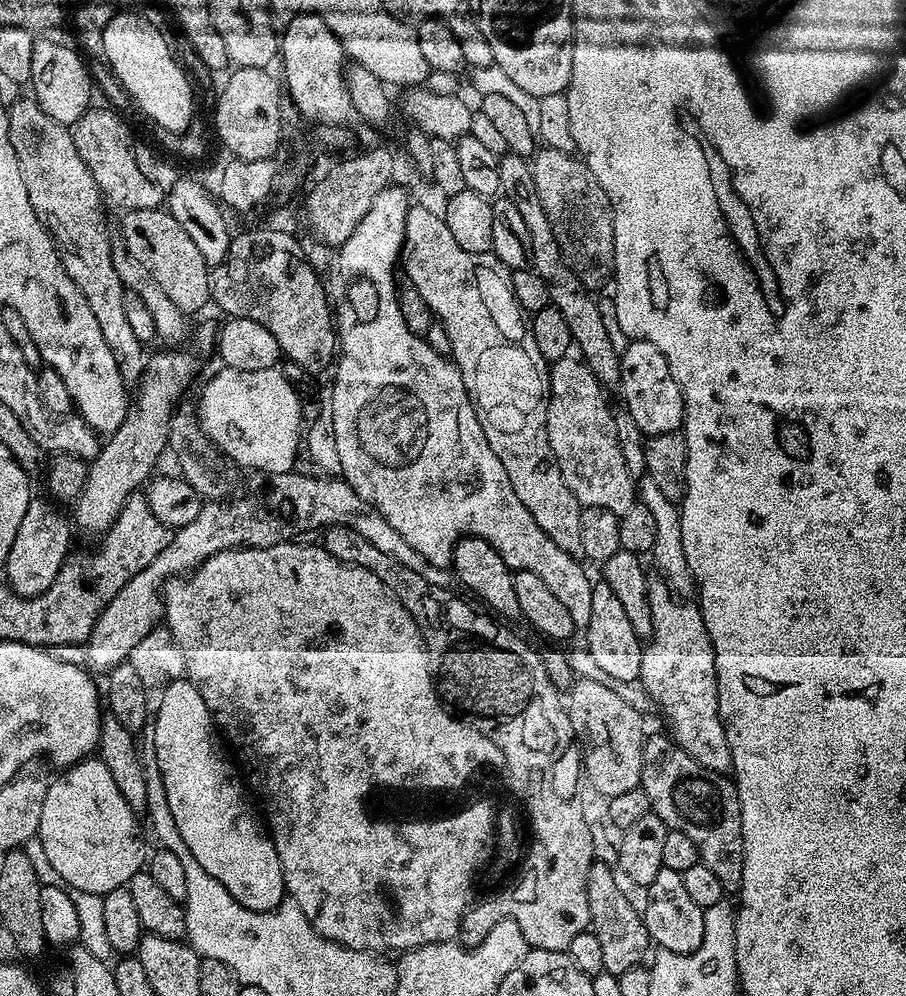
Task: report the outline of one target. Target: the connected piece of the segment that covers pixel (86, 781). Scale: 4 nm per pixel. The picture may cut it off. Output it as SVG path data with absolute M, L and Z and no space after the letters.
M98 758L81 760L63 769L64 772L55 781L49 783L46 790L46 802L42 802L42 822L38 837L46 850L51 866L57 870L61 881L69 889L86 890L86 894L106 895L110 890L125 887L134 874L138 874L146 864L146 851L140 841L140 824L137 813L122 798L122 790L114 786L110 770Z

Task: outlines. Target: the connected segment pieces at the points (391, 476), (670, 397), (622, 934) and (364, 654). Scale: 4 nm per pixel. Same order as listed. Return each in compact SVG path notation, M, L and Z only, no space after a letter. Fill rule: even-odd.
M396 187L384 188L382 194L378 194L378 198L374 198L370 210L366 210L366 216L358 222L358 226L354 226L354 232L350 234L350 238L346 238L335 249L337 270L348 280L356 280L359 276L364 280L369 280L373 290L376 291L376 313L369 320L360 320L356 324L356 312L352 308L344 308L341 312L339 309L338 312L338 359L334 364L336 381L330 384L330 389L333 394L335 445L338 446L339 461L341 462L339 475L359 496L366 498L366 502L370 502L370 506L374 506L374 510L378 510L378 514L382 514L382 518L386 518L386 522L390 522L390 526L394 526L394 530L398 530L398 534L402 534L402 538L406 538L406 543L412 546L418 554L422 554L422 558L426 558L426 562L430 562L442 570L447 569L451 565L452 552L456 548L456 543L463 536L480 536L486 542L490 542L490 546L494 546L494 550L498 550L498 554L502 554L502 562L506 562L508 568L530 570L530 574L538 574L538 578L542 578L542 582L546 582L546 586L551 592L562 601L562 606L566 606L570 618L574 618L576 629L583 630L590 622L590 594L594 583L593 577L588 577L587 570L583 568L585 565L577 557L562 550L562 546L555 545L550 538L546 538L546 530L542 530L542 526L538 526L538 522L534 522L530 510L526 510L526 506L522 506L522 501L518 499L518 494L514 494L514 486L510 486L510 478L506 478L506 470L503 468L502 462L498 462L498 454L494 454L494 450L490 450L490 442L486 442L486 434L482 430L482 422L476 413L476 405L469 398L466 386L462 382L462 374L456 369L455 364L449 357L438 354L435 347L429 344L421 333L412 332L410 326L406 326L404 309L398 299L398 292L396 296L396 276L392 273L392 267L395 264L397 267L402 260L404 226L410 201L408 201L407 194Z
M634 340L626 346L626 350L620 353L618 392L624 395L623 407L630 414L630 418L634 418L634 422L638 422L638 430L642 430L645 437L670 434L683 429L684 399L682 398L682 390L678 386L676 379L670 374L670 366L666 362L662 350L658 350L658 346L654 346L645 340Z
M593 862L586 878L586 902L590 902L590 930L602 945L602 966L604 971L620 976L626 970L641 967L649 955L650 937L641 909L628 901L626 893L620 889L621 881L608 864ZM616 876L617 880L616 881ZM644 955L645 960L644 960Z
M285 542L265 548L231 548L214 554L206 558L206 562L202 562L191 574L169 580L164 585L163 593L164 620L184 655L186 679L196 687L198 694L202 694L202 702L206 702L223 739L225 736L236 747L236 752L244 763L243 775L246 777L247 787L258 804L260 799L259 807L262 809L263 819L278 850L287 895L302 910L302 914L306 914L312 929L335 944L377 954L403 954L427 944L455 941L459 934L459 924L474 900L472 887L476 884L476 871L483 864L485 867L494 855L496 818L493 805L487 802L484 807L474 808L472 812L464 813L463 817L448 820L443 826L386 826L376 820L370 822L366 814L366 808L370 808L368 800L372 800L374 792L382 792L386 786L390 786L390 790L422 784L454 786L460 784L464 776L484 770L487 764L503 765L504 759L502 750L498 750L498 746L490 742L486 734L449 711L436 695L424 636L412 615L384 585L382 578L378 578L378 574L370 574L370 570L362 566L347 564L334 558L320 544Z

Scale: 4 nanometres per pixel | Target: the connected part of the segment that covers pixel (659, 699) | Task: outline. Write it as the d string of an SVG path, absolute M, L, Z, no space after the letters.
M660 578L648 581L650 614L652 615L652 634L647 637L642 654L642 670L639 683L646 690L649 701L660 707L664 720L668 723L667 731L694 762L698 762L707 772L727 773L732 767L730 742L724 733L724 723L718 714L718 682L716 681L716 655L706 630L699 607L695 603L677 598L667 583Z

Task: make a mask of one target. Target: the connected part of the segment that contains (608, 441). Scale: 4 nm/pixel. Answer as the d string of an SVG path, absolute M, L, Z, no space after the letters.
M569 354L561 360L551 361L548 370L548 441L550 450L554 450L558 470L562 470L566 486L570 486L583 507L602 506L602 510L610 510L619 517L630 510L632 504L637 503L638 488L633 476L626 470L626 458L622 458L622 446L618 446L614 408L608 405L604 395L604 385L598 382L598 378L594 378L583 359Z

